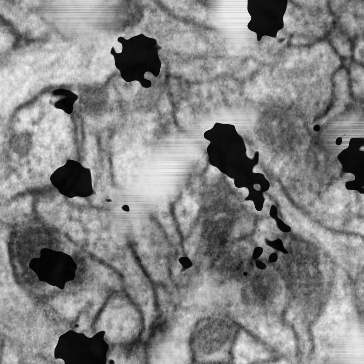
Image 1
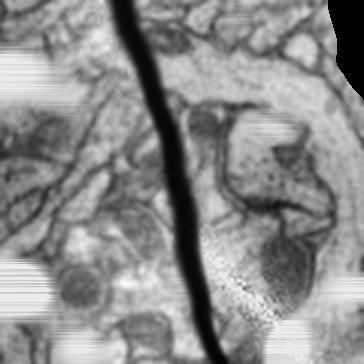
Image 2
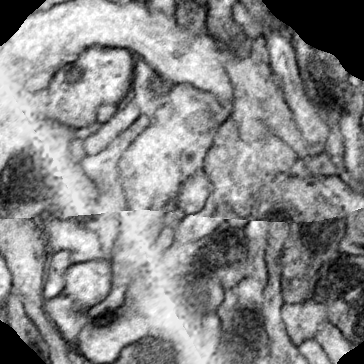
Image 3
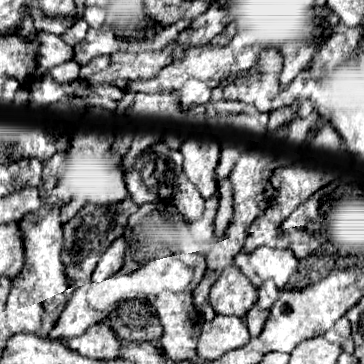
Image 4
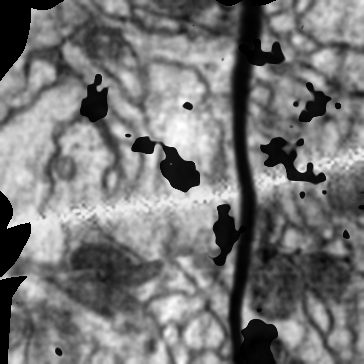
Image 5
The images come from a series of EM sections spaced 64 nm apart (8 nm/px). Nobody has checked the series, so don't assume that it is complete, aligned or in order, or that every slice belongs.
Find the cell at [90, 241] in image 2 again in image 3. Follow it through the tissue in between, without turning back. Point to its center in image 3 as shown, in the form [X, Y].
[249, 292]

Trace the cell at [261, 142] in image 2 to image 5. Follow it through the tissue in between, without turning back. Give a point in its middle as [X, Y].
[79, 171]

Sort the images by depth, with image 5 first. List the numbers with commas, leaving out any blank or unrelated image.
5, 4, 3, 1, 2

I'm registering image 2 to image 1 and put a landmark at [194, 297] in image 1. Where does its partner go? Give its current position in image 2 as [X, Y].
[165, 289]

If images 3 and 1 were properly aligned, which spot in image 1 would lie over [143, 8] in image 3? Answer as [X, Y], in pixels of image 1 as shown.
[30, 50]

